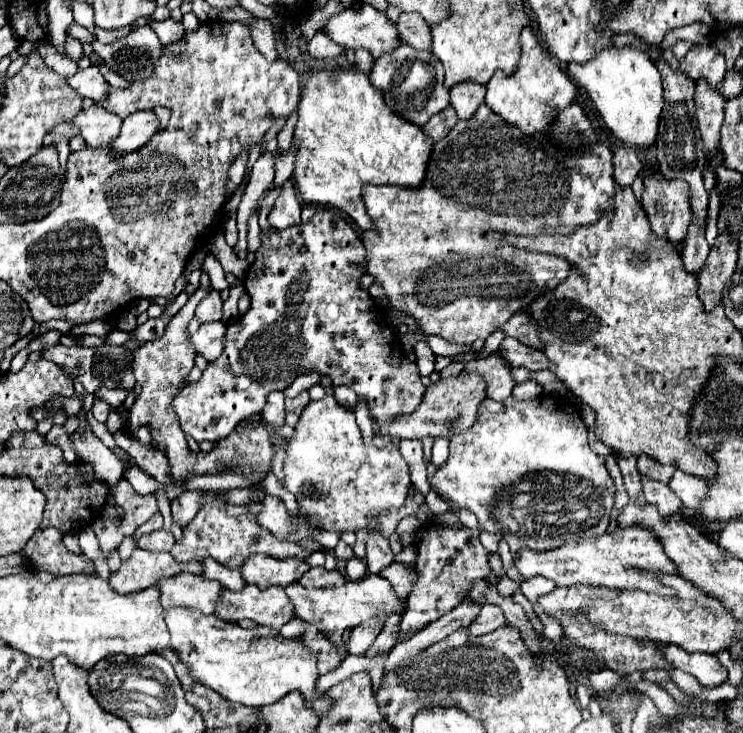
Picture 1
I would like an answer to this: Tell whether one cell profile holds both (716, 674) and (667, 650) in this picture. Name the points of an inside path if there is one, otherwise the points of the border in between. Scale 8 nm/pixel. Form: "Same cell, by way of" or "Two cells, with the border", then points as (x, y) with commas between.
Same cell, by way of (693, 668)

